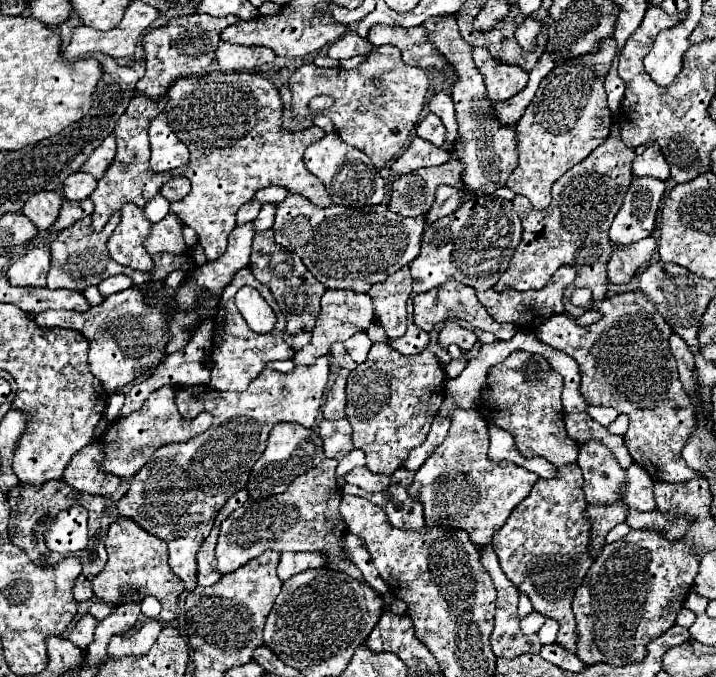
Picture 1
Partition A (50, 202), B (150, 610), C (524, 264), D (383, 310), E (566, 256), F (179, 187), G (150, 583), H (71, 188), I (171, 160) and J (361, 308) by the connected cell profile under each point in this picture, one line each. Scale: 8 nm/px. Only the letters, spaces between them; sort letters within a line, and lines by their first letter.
A
B
C E
D
F
G
H
I
J

